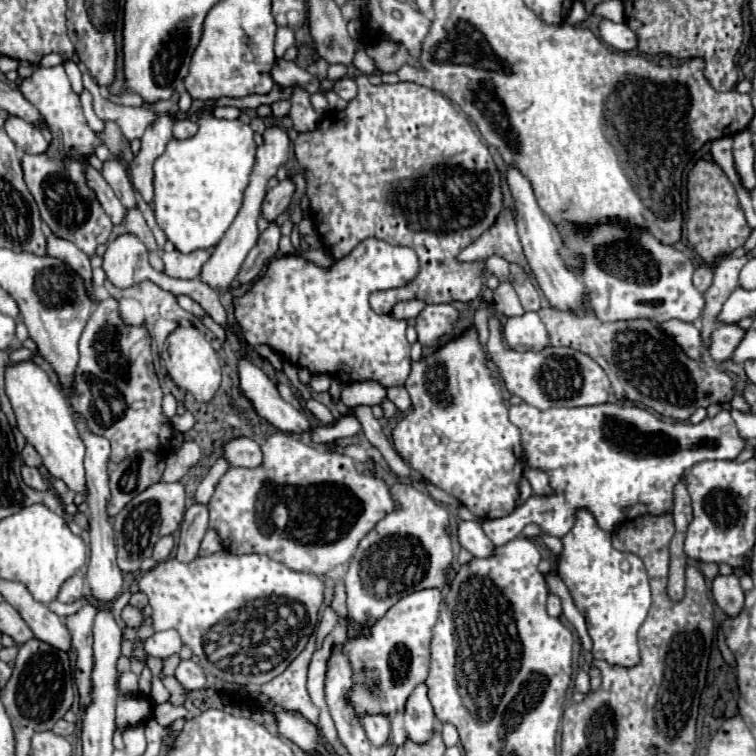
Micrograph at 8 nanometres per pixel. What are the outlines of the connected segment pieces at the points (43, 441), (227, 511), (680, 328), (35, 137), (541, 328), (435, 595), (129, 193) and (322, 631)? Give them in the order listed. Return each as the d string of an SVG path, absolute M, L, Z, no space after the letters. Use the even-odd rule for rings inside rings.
M33 361L9 365L5 373L5 393L13 405L19 431L25 435L27 443L31 443L37 449L49 475L53 479L61 479L71 491L87 497L89 491L87 491L85 467L83 467L85 443L75 427L75 419L67 405L67 399L49 381L45 369L35 365Z
M304 432L298 436L287 433L275 433L275 435L271 435L271 437L263 443L261 451L263 451L263 463L261 463L259 467L255 467L255 469L231 467L231 469L223 475L223 479L217 483L215 495L213 495L211 501L209 501L209 513L211 513L211 517L209 517L209 527L219 533L219 537L223 539L225 549L231 551L231 553L237 553L237 555L263 553L263 555L271 557L273 561L283 563L283 565L289 567L291 571L311 573L311 575L327 575L333 567L347 563L347 561L353 557L353 553L355 553L359 541L361 541L385 515L389 515L389 513L393 513L393 511L397 509L397 501L395 501L393 495L391 495L391 487L389 487L383 479L379 479L379 477L357 473L353 459L347 457L344 453L340 453L344 451L340 444L337 445L335 451L329 451L325 443L314 443L311 439L310 432Z
M667 321L667 323L661 323L661 329L665 329L685 349L685 353L689 353L689 357L693 357L697 361L703 359L705 345L701 339L701 331L695 329L691 323Z
M9 117L3 129L23 153L45 153L49 149L49 141L43 137L43 133L19 117Z
M537 313L509 317L503 327L503 335L509 347L515 351L543 351L551 347L549 333Z
M423 589L403 597L389 609L389 613L371 627L369 637L353 637L353 623L349 629L349 639L343 643L345 653L353 665L353 679L361 683L367 679L369 695L379 701L379 711L389 715L405 705L411 691L427 679L429 673L429 645L433 637L433 627L437 623L441 611L441 591L439 589Z
M111 157L103 163L103 171L101 171L103 179L111 185L111 189L115 191L115 195L119 195L119 201L131 209L135 207L135 191L133 185L129 181L127 169L123 167L123 163L117 157Z
M325 607L323 611L323 617L321 617L321 623L317 627L317 647L323 643L323 639L333 631L333 627L337 625L337 613L331 609L331 607Z

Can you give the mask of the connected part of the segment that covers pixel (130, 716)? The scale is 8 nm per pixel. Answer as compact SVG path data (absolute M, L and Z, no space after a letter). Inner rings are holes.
M119 693L117 699L117 727L127 729L129 725L137 725L143 719L147 719L153 711L151 701L141 699L141 697L127 697Z

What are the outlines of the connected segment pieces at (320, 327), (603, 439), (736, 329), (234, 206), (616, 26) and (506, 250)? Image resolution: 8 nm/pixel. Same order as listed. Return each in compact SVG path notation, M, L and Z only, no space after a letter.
M365 239L349 257L335 261L335 265L327 271L299 255L287 255L273 259L267 267L267 273L253 283L251 291L235 299L235 317L249 345L271 345L279 355L287 357L299 367L307 367L313 375L329 373L345 383L373 379L383 387L403 385L411 369L409 341L405 337L407 321L395 321L389 315L377 315L369 307L369 293L383 287L401 287L415 275L417 255L409 247L393 247L377 239Z
M521 403L521 405L509 407L509 419L513 425L521 429L527 465L545 469L549 473L555 495L553 497L533 495L527 503L517 507L513 513L499 519L483 521L485 535L497 545L505 545L507 541L521 535L521 529L529 523L537 523L542 532L561 538L573 527L573 515L577 507L589 509L605 531L613 531L623 521L623 509L633 503L643 503L651 515L667 513L673 507L673 487L679 483L681 475L687 469L707 459L737 459L737 455L745 449L745 439L739 435L729 411L721 411L713 419L707 417L701 423L693 425L687 421L667 423L661 417L653 415L651 411L635 407L635 405L623 407L623 405L605 403L605 405L575 407L575 409L549 407L541 411L537 407Z
M719 323L713 331L713 343L709 349L711 359L715 361L729 361L735 353L735 349L741 345L745 337L745 329L741 329L737 323Z
M199 113L199 131L195 137L179 141L171 139L165 147L165 153L155 161L153 165L153 211L157 225L165 231L167 239L181 251L191 253L197 249L213 249L237 217L241 203L243 203L243 191L249 183L249 175L255 163L255 141L253 141L253 129L247 123L241 123L239 119L227 121L227 119L215 119L213 113Z
M603 19L599 25L599 35L607 45L619 51L633 51L637 47L637 39L625 23L613 23L609 19Z
M507 209L501 213L501 217L497 217L495 225L487 233L483 233L475 243L471 243L459 253L459 259L477 261L477 259L487 259L489 255L501 255L503 259L519 263L527 273L531 273L517 237L515 219Z

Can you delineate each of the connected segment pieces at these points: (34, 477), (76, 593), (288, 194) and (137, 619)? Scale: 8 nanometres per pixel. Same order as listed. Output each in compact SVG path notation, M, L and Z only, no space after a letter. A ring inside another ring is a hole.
M23 465L21 477L23 477L23 481L25 481L29 487L33 487L33 489L39 489L39 491L47 491L47 489L49 489L47 479L39 473L37 467L27 467L27 465Z
M77 573L77 575L69 577L69 581L65 581L65 585L61 587L59 601L61 601L61 603L75 603L75 601L79 601L83 595L85 595L85 581L83 581L83 575Z
M287 177L285 181L279 181L277 187L269 189L267 195L265 195L265 201L263 201L263 217L273 221L277 215L281 215L289 203L293 201L293 195L295 195L295 183L291 177Z
M127 605L125 609L123 609L123 621L127 623L127 625L131 625L131 627L139 627L141 625L141 611L137 611L137 609L133 609L131 605Z

